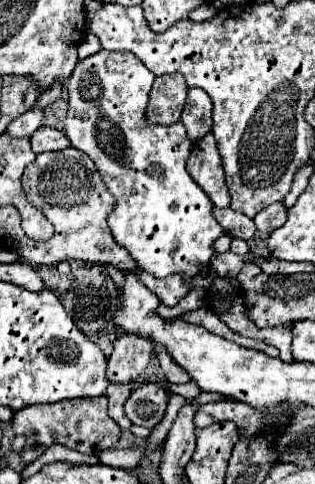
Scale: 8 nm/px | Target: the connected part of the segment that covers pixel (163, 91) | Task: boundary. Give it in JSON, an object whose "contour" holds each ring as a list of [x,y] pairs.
{"contour":[[[182,73],[162,75],[156,77],[152,91],[150,91],[150,105],[148,105],[148,119],[160,125],[172,125],[180,121],[182,107],[186,103],[188,85]]]}

